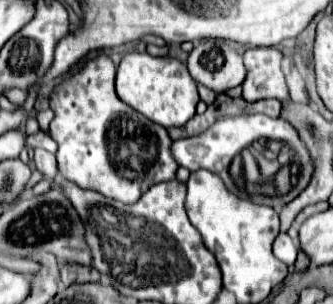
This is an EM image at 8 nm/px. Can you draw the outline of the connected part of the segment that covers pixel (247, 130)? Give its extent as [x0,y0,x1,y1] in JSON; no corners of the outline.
[173,114,313,202]

